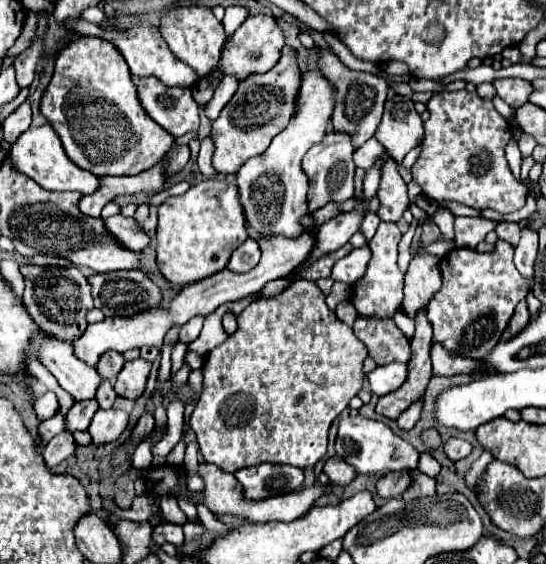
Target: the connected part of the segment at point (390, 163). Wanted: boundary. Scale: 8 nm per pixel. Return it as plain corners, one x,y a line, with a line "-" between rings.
386,158
386,164
382,168
378,200
380,200
380,208
376,214
384,222
398,222
404,210
410,206
406,182
398,174
398,164
390,158

